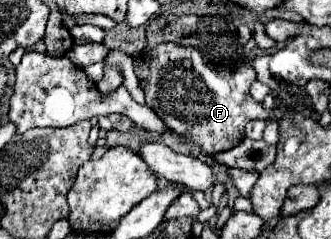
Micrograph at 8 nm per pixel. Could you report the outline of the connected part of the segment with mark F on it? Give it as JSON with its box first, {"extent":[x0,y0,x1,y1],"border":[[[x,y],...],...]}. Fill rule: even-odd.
{"extent":[135,43,269,155],"border":[[[161,43],[151,53],[147,53],[147,55],[141,53],[139,59],[135,59],[135,73],[145,89],[147,105],[153,107],[153,111],[157,111],[157,115],[161,115],[161,119],[165,119],[165,125],[171,127],[171,131],[175,131],[181,137],[189,137],[195,143],[195,147],[199,147],[205,155],[211,155],[217,151],[227,151],[229,147],[235,147],[245,137],[243,129],[245,129],[247,121],[269,119],[263,105],[257,103],[249,95],[249,87],[257,79],[253,67],[241,67],[235,71],[215,67],[195,47]]]}

